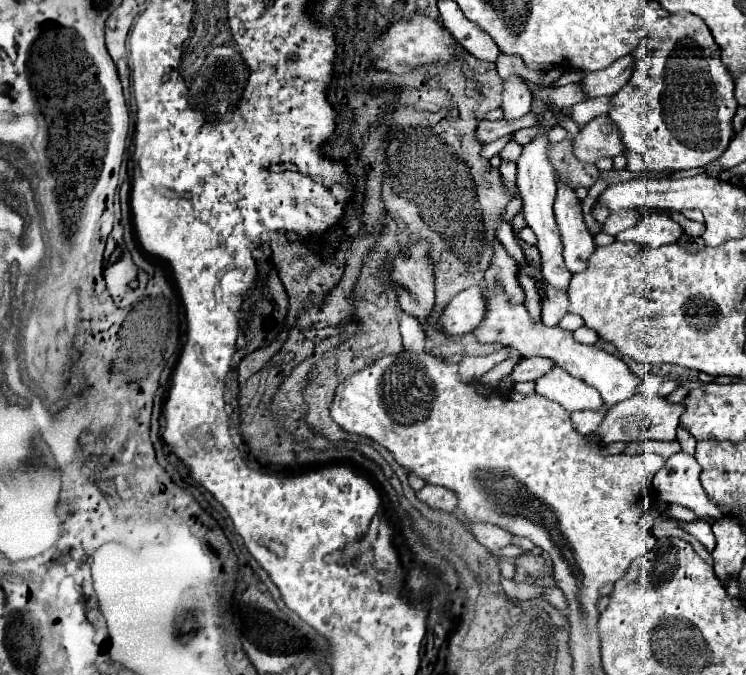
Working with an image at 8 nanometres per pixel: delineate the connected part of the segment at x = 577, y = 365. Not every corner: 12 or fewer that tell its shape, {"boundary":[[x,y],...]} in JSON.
{"boundary":[[486,291],[478,341],[552,359],[608,407],[638,393],[622,359]]}

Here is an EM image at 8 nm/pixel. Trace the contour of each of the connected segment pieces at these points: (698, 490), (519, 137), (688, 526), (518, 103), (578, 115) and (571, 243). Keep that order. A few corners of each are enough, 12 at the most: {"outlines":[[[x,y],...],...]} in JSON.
{"outlines":[[[684,451],[654,475],[658,499],[698,517],[722,511],[700,485],[700,465]],[[528,127],[514,133],[516,143],[530,143],[540,135],[540,127]],[[674,520],[710,552],[716,546],[711,525]],[[520,75],[504,79],[504,119],[532,107],[532,91]],[[592,97],[568,113],[582,127],[608,115],[610,97]],[[558,185],[556,223],[570,273],[596,249],[574,189]]]}

